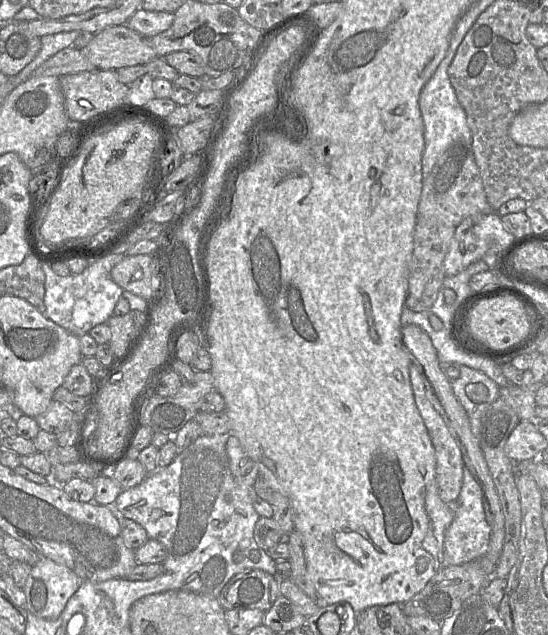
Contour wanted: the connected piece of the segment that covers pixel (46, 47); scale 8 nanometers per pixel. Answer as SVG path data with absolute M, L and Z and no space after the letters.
M80 31L60 32L52 35L45 35L40 38L41 49L32 62L17 74L19 84L32 76L32 73L45 61L59 51L72 46Z

